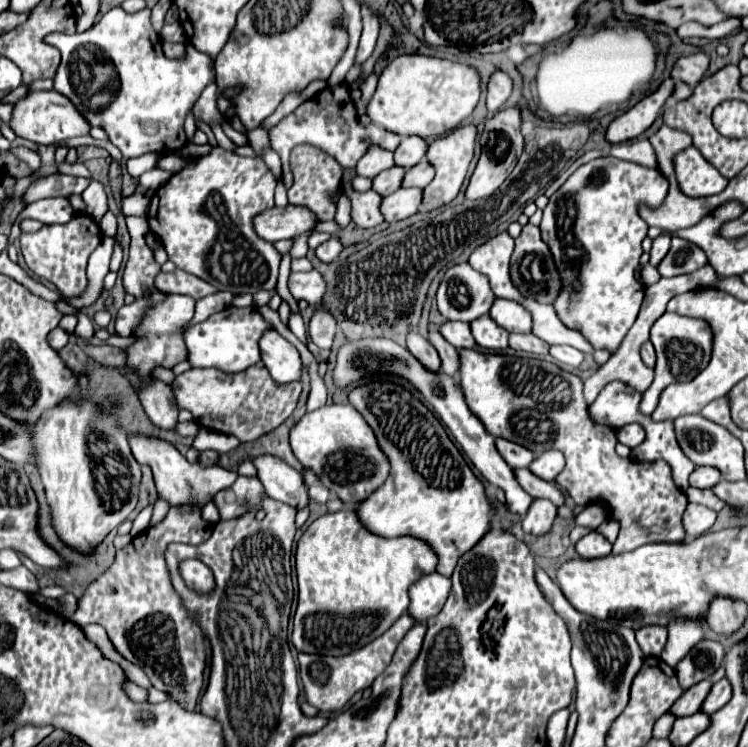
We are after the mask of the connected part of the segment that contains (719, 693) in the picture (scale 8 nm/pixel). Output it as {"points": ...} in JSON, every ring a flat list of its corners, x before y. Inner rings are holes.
{"points":[[722,679,722,681,718,681,718,683,712,685,712,689,710,689,710,693,708,693,708,697,706,697,706,701,704,701,704,705,702,705,700,711,706,713,706,715,712,715,722,705,726,705,726,701,730,701,730,697,732,697,730,683,726,679]]}

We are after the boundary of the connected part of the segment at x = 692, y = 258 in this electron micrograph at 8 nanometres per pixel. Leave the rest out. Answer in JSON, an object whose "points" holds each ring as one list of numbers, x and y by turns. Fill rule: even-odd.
{"points":[[672,237,672,247,668,255,660,261,658,271,662,277,676,277,700,269,700,265,706,265,706,261,708,259,700,247,680,237]]}

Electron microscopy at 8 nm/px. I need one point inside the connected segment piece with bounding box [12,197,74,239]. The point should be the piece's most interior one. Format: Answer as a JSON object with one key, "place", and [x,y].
{"place":[56,209]}

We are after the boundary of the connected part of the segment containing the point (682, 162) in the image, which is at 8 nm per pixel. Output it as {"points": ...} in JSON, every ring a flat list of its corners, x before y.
{"points":[[692,145,674,157,674,167,679,188,686,197,710,197,728,184,728,179,716,174,716,169]]}

